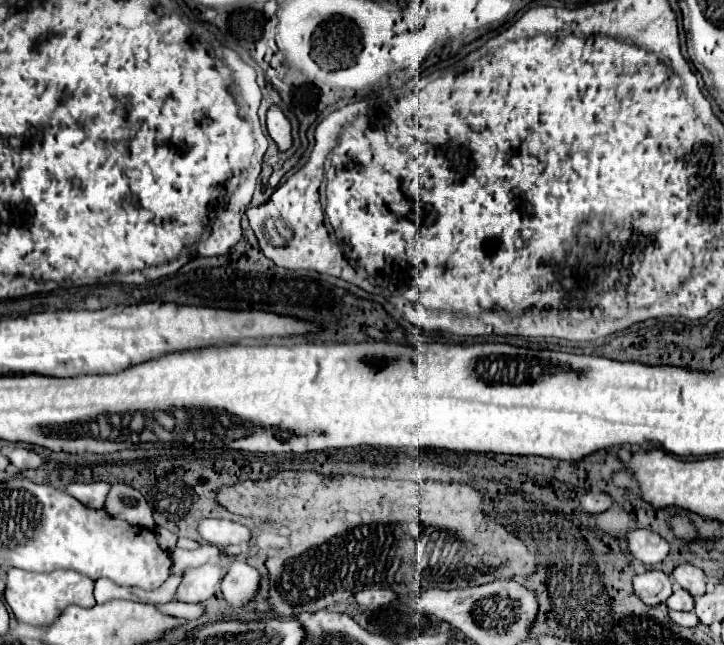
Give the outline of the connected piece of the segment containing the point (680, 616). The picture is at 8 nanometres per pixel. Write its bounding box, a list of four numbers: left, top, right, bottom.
[670,611,698,627]

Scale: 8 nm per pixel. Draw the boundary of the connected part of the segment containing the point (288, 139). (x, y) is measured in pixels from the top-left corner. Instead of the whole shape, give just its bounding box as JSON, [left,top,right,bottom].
[266,105,292,151]

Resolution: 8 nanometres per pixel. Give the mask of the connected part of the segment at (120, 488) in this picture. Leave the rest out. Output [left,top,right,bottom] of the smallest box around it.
[104,483,156,529]

